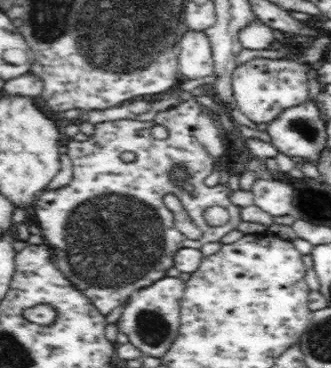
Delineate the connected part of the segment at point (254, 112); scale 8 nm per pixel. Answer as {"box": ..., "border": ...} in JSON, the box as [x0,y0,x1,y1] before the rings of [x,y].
{"box":[232,57,310,124],"border":[[[254,57],[232,73],[233,93],[240,112],[256,124],[276,120],[286,108],[298,106],[308,99],[308,71],[310,65],[295,59]]]}

